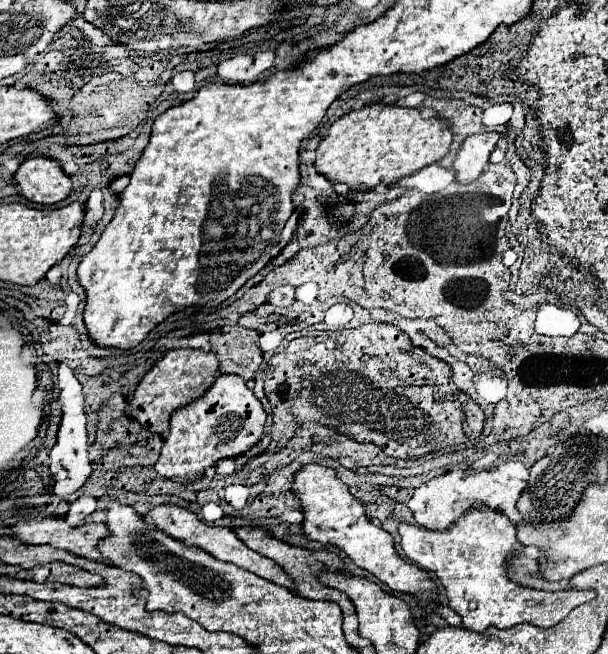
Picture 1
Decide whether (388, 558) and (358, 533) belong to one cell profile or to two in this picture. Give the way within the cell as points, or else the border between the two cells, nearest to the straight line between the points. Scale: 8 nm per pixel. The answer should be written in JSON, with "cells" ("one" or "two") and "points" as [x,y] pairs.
{"cells":"one","points":[[375,542]]}

